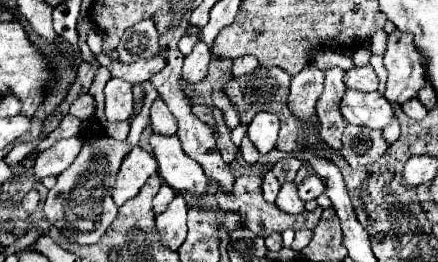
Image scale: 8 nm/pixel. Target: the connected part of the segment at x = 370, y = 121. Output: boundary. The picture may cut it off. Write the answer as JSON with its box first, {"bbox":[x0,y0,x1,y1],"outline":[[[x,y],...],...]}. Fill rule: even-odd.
{"bbox":[341,90,393,130],"outline":[[[347,90],[343,100],[341,100],[341,114],[349,124],[357,124],[357,126],[367,126],[367,128],[375,128],[375,130],[383,130],[393,122],[393,106],[391,102],[387,102],[383,96],[379,96],[379,92],[355,92],[355,90]]]}

